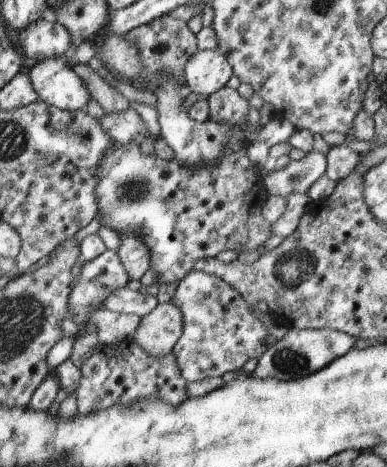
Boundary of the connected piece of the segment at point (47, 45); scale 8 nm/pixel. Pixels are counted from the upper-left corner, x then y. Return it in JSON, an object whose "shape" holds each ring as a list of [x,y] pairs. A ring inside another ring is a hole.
{"shape":[[[37,19],[16,33],[23,54],[35,62],[45,58],[66,57],[73,51],[70,33],[60,23]],[[69,46],[72,46],[71,48]]]}

